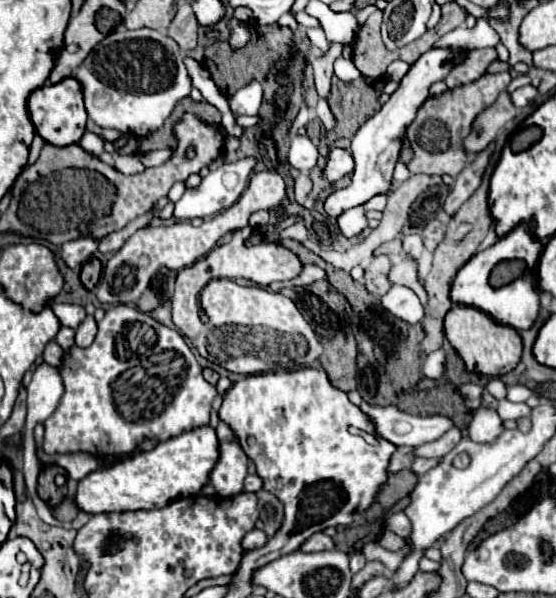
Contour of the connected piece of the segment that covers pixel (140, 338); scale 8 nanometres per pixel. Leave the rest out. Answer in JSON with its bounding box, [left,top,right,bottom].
[44,305,218,457]

